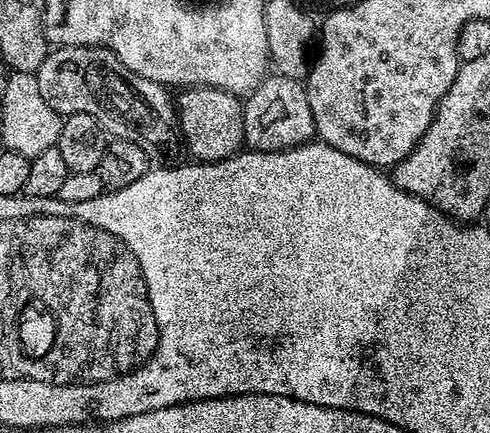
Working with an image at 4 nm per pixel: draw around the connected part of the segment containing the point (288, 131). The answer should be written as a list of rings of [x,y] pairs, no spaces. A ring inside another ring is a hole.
[[[273,73],[271,76],[265,77],[264,81],[256,85],[255,90],[243,99],[244,103],[244,140],[245,143],[253,150],[288,150],[292,146],[301,146],[304,142],[311,142],[317,137],[316,125],[314,124],[314,116],[310,112],[310,102],[306,100],[306,92],[304,91],[304,82],[298,78],[288,78],[285,74]]]

